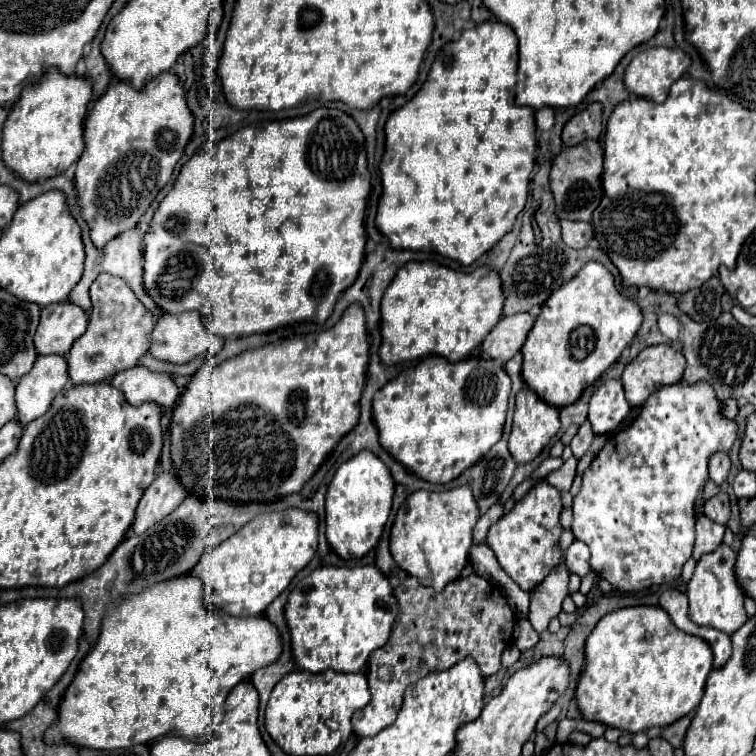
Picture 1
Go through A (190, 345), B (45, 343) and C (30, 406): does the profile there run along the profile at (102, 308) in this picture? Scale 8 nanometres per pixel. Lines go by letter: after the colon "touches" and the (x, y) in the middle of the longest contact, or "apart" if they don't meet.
A: touches (149, 336)
B: touches (80, 335)
C: touches (67, 369)

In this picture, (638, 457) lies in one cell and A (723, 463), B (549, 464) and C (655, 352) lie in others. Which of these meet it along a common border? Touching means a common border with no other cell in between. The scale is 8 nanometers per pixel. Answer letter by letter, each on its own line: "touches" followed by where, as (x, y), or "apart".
A: touches (710, 457)
B: apart
C: touches (660, 387)

